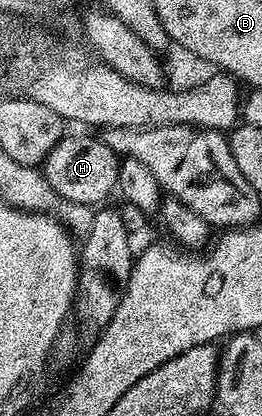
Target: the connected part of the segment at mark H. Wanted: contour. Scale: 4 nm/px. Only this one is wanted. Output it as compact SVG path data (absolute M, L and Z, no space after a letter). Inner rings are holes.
M65 134L44 158L42 174L52 191L65 203L80 203L91 208L117 190L120 181L121 160L104 143L103 138L91 139L88 135Z

